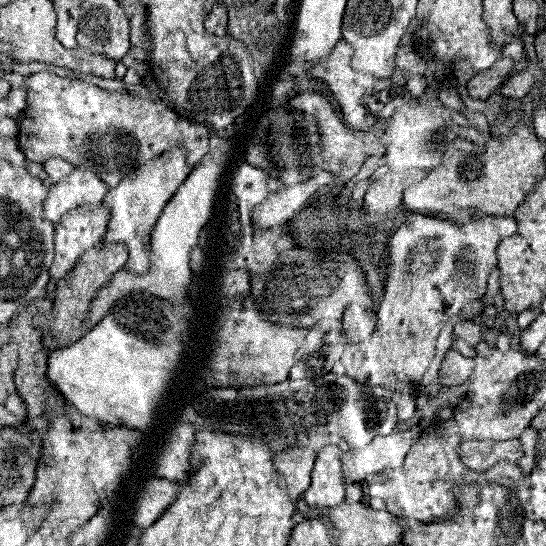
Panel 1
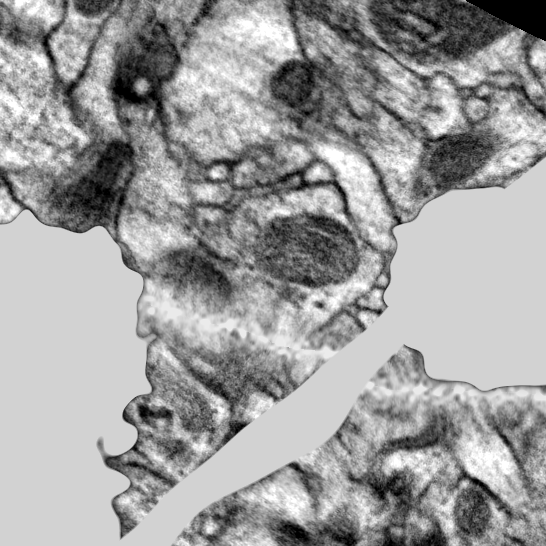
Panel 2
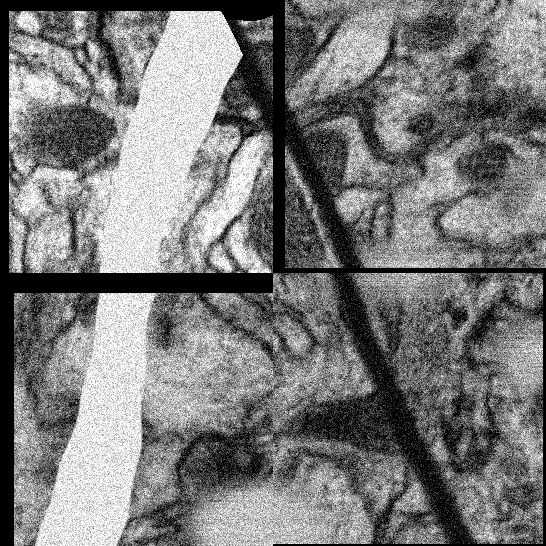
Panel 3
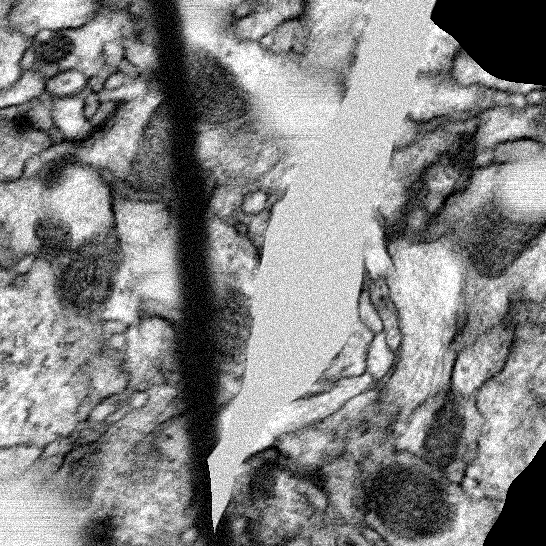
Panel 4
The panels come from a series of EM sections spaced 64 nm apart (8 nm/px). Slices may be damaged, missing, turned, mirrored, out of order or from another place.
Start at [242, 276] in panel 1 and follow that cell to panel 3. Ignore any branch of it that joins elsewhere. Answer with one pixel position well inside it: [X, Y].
[321, 324]

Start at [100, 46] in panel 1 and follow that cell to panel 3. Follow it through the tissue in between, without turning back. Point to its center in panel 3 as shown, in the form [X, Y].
[66, 22]

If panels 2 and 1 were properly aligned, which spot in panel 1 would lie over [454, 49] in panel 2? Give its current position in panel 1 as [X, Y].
[12, 218]

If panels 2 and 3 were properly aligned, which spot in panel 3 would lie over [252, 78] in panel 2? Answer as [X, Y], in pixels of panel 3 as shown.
[170, 367]

